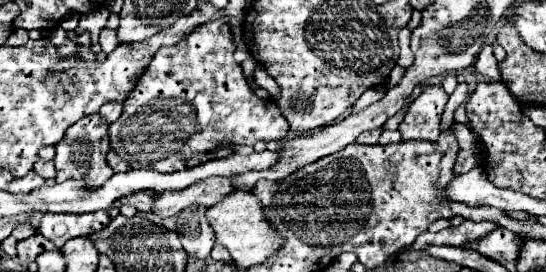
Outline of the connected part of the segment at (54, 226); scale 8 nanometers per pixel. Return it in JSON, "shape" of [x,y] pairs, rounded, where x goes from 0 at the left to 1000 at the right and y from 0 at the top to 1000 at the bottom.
{"shape":[[[200,765],[200,772],[181,772],[181,779],[163,779],[163,787],[156,779],[145,794],[82,787],[75,801],[68,853],[79,860],[82,875],[90,875],[104,912],[115,912],[115,897],[126,875],[159,868],[167,853],[192,838],[214,787],[218,787],[218,765]]]}

